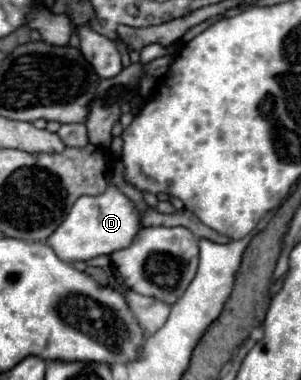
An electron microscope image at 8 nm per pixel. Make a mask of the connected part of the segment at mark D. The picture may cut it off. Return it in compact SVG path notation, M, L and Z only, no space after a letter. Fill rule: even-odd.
M109 186L107 192L99 196L81 196L73 204L69 216L59 224L53 236L49 236L47 244L57 252L61 260L69 264L87 262L91 258L127 248L133 236L139 232L139 228L141 228L141 214L137 212L135 204L115 186Z

